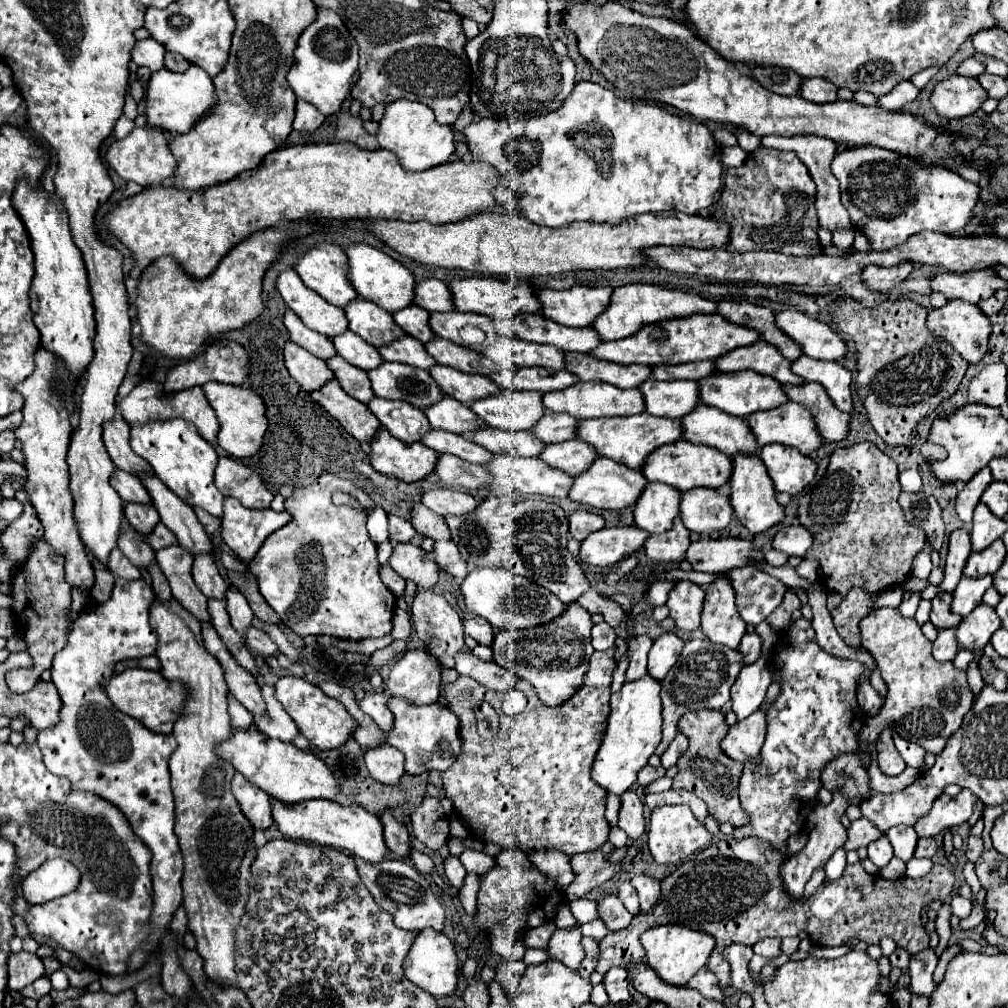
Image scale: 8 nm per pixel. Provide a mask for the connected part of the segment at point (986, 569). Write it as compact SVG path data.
M994 541L988 549L984 551L978 551L978 553L970 553L968 557L968 563L964 567L964 575L966 577L980 577L980 575L986 575L986 573L996 573L1002 565L1006 557L1006 549L1004 549L1004 543L1002 541Z

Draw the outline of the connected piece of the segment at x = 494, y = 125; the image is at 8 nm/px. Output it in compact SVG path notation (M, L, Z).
M580 81L576 83L576 89L572 91L572 97L564 101L564 105L556 113L548 113L548 117L536 117L528 121L496 121L496 119L478 119L464 129L464 135L468 139L468 149L474 157L474 161L486 161L494 165L500 175L502 183L498 183L498 189L494 189L494 197L498 203L502 203L506 209L528 217L532 223L546 225L546 227L564 227L574 221L592 221L592 223L610 223L620 225L632 215L640 213L660 213L660 211L684 211L684 213L698 213L700 209L706 209L714 203L714 193L722 187L722 163L720 163L720 149L714 141L712 131L696 123L688 117L678 117L648 101L622 99L614 91L600 87L598 83Z

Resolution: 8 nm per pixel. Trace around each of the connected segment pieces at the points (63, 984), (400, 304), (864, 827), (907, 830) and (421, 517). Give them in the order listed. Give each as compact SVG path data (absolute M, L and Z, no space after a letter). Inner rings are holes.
M62 969L52 971L52 973L48 975L48 979L50 979L50 983L52 983L52 987L54 987L56 991L62 991L62 989L68 987L68 977L66 977L66 973L64 973Z
M348 243L348 245L342 245L342 249L348 257L348 281L352 283L354 291L360 297L374 301L388 313L396 313L398 309L412 305L416 283L414 283L412 273L400 261L392 259L390 255L386 255L384 251L368 245L368 243Z
M860 817L860 819L852 821L852 825L848 829L848 841L844 843L844 847L846 847L846 851L858 849L862 845L868 845L868 843L880 839L882 835L884 833L872 821L868 821L866 817Z
M908 825L892 827L892 829L886 831L886 837L888 837L888 841L892 843L894 855L896 855L898 859L902 859L904 863L908 863L908 861L914 857L918 837L916 837L916 831L914 831L912 827L908 827Z
M416 503L412 507L412 525L414 529L424 535L424 537L430 537L434 541L438 539L450 539L450 533L448 533L448 525L444 521L444 517L436 515L434 511L430 511L428 507L424 507L422 503Z

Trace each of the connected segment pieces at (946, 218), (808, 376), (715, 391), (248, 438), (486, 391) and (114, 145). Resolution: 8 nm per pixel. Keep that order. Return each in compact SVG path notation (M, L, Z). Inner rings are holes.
M880 147L844 149L842 153L836 153L832 173L840 181L842 203L848 209L852 223L868 237L874 251L898 247L920 231L938 231L944 235L956 233L972 217L972 207L980 193L976 183L964 181L950 169L922 167L910 157ZM874 165L886 165L890 171L872 173Z
M798 357L792 361L792 373L804 381L816 381L824 385L830 399L840 411L852 411L852 373L836 361L818 361L812 357Z
M756 371L712 373L712 375L708 375L708 377L704 377L704 379L698 381L698 395L700 395L702 403L706 403L710 407L718 407L724 413L740 411L740 413L734 413L738 417L746 417L742 411L750 411L750 413L766 411L766 409L778 407L778 405L782 405L782 403L788 401L786 393L782 391L782 385L776 379L766 377L766 375L758 375Z
M206 383L202 389L220 421L220 431L216 437L218 445L232 457L238 457L238 459L252 457L262 447L262 437L268 427L268 421L264 415L264 403L260 401L260 397L256 397L256 393L252 393L252 389L242 389L242 387L234 387L234 385Z
M434 365L428 371L436 381L436 385L442 389L442 393L454 397L460 403L472 403L476 399L482 399L486 395L494 395L500 391L500 387L484 375L470 375L444 365Z
M134 127L132 133L124 139L116 139L110 143L106 151L108 165L126 181L134 181L142 187L152 187L168 181L176 169L176 159L168 149L168 141L158 127Z

